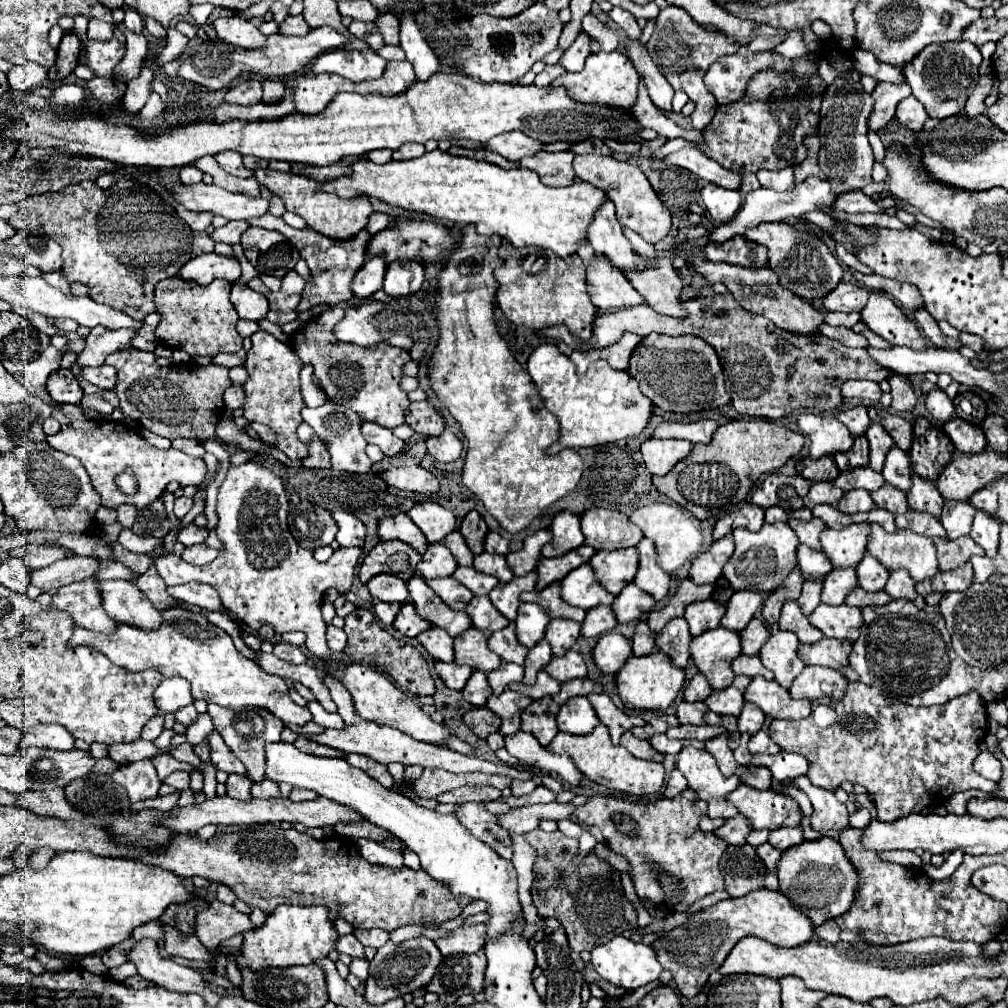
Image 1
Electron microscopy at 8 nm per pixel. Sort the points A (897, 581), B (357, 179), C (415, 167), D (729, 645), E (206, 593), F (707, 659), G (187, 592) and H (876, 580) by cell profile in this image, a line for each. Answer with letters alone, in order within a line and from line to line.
A
B C
D F
E G
H

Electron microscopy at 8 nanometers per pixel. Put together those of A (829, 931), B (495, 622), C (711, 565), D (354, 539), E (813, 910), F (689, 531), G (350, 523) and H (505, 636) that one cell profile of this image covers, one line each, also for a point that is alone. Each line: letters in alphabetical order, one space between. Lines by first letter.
A
B
C
D G
E
F
H

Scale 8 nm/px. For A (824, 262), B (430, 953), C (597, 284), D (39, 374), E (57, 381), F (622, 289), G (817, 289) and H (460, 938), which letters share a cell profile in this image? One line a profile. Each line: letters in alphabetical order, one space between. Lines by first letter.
A G
B
C F
D
E
H

